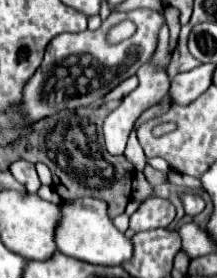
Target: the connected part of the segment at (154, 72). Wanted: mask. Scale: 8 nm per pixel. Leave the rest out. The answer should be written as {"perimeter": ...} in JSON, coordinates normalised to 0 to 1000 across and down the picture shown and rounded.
{"perimeter":[[[668,230],[631,252],[631,281],[641,281],[636,313],[585,349],[576,345],[548,388],[530,388],[484,424],[475,446],[484,525],[512,554],[567,554],[622,432],[770,338],[779,281],[751,252]]]}

